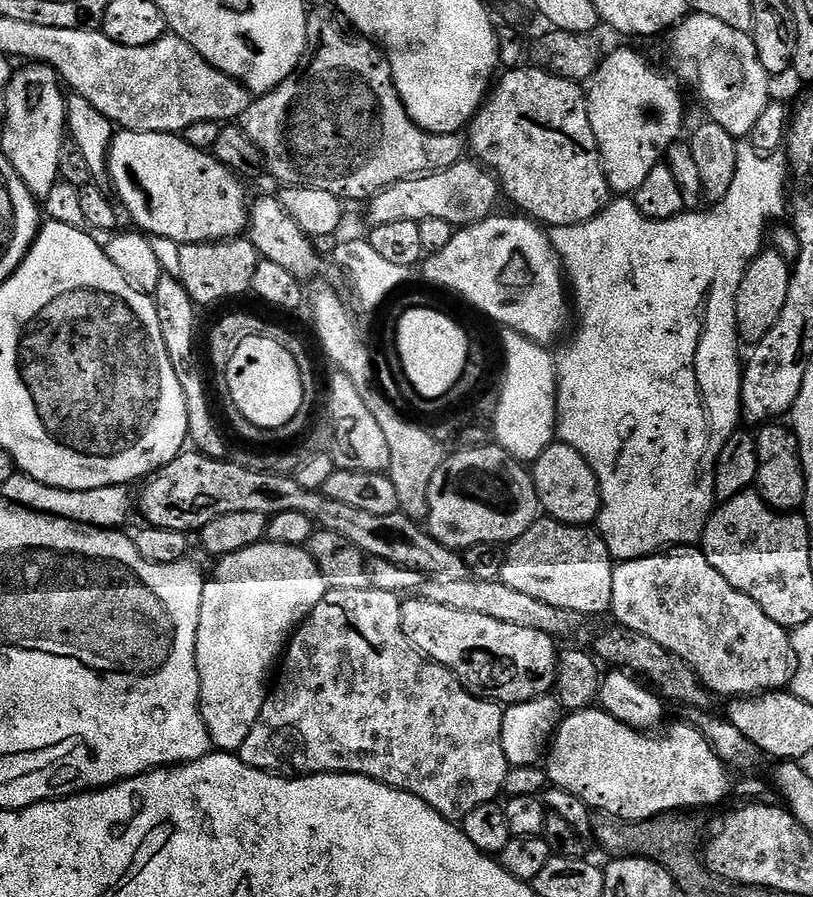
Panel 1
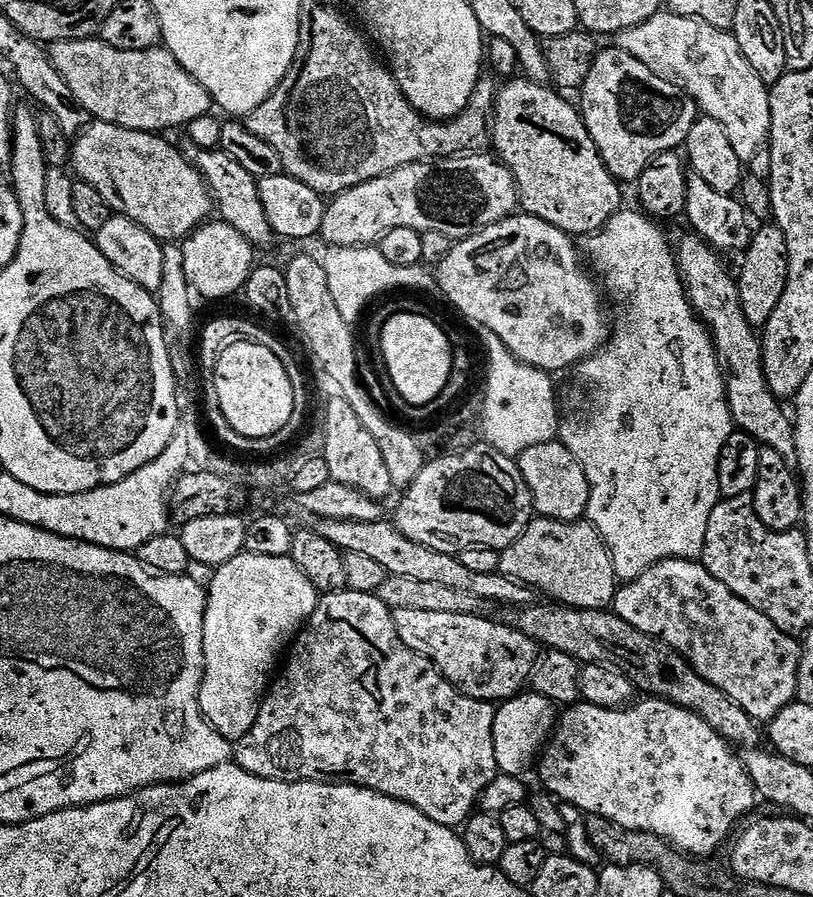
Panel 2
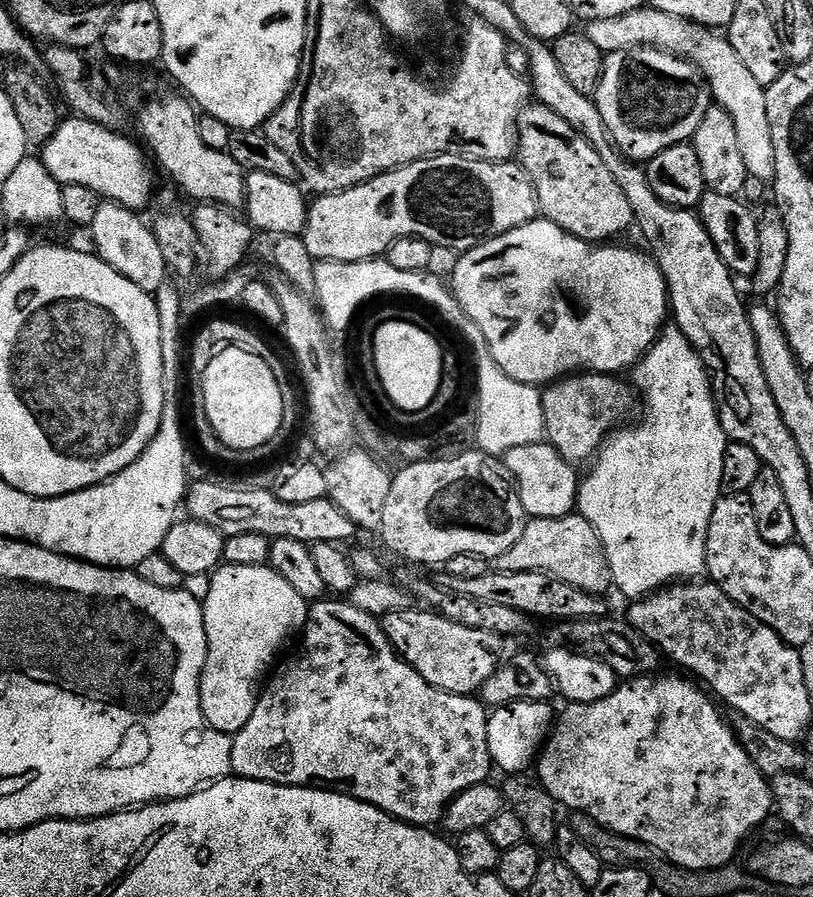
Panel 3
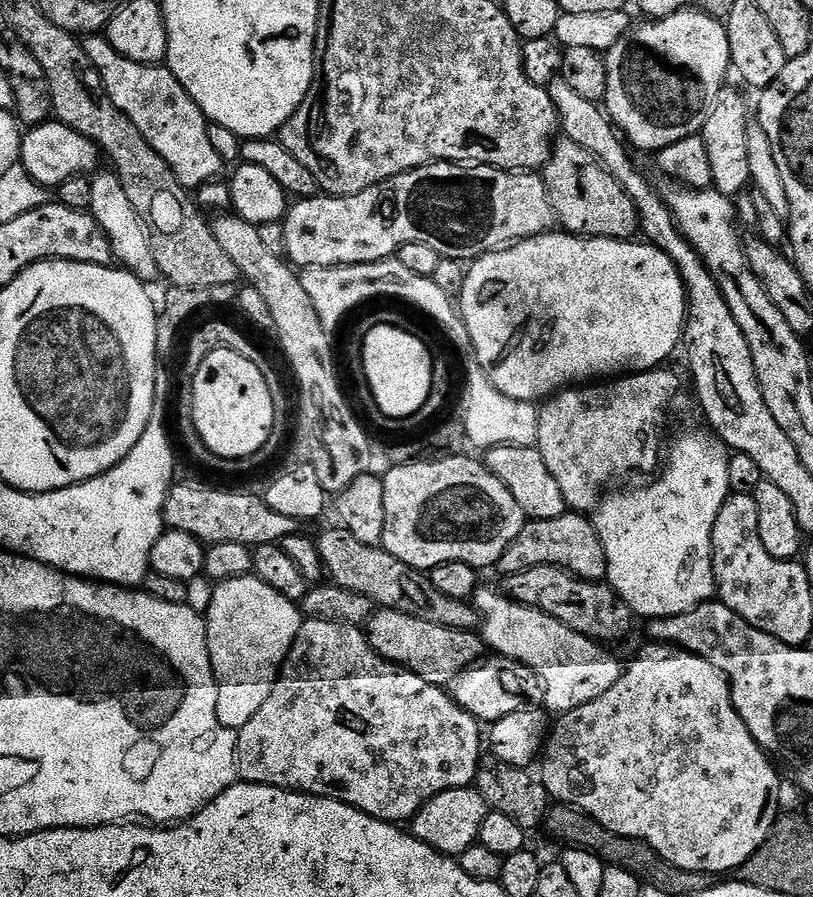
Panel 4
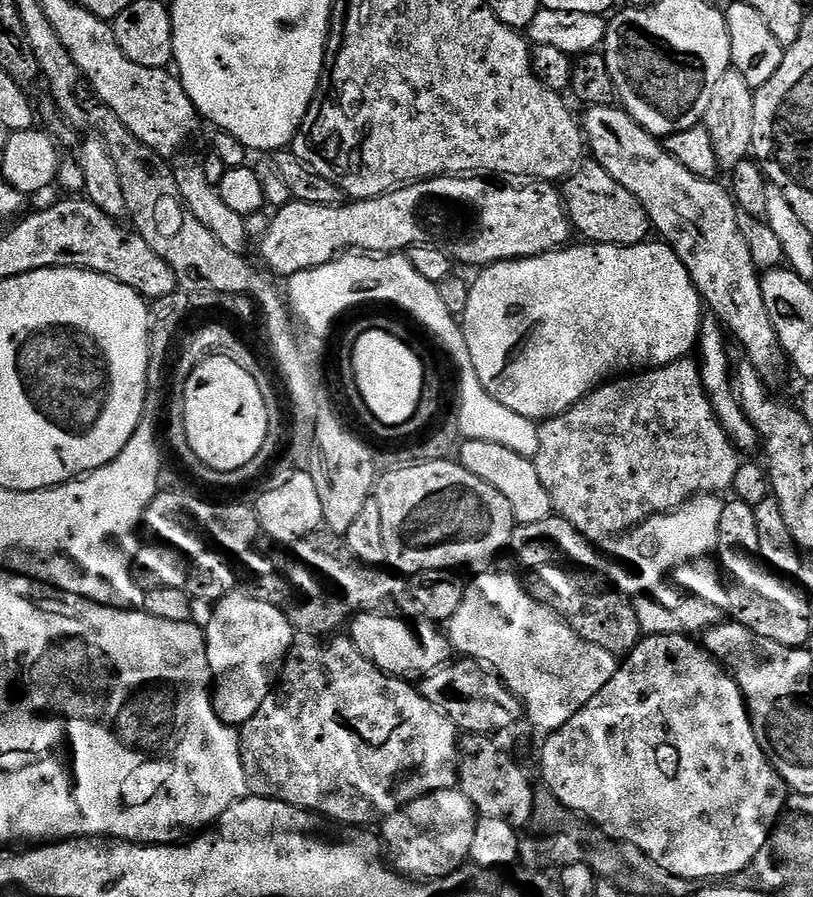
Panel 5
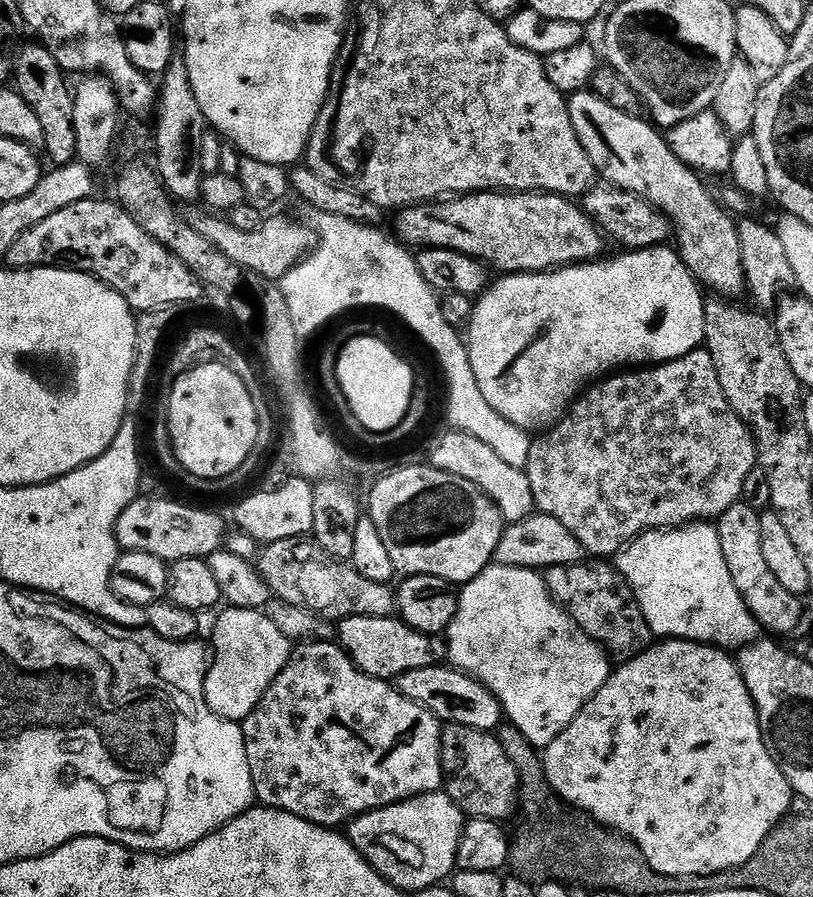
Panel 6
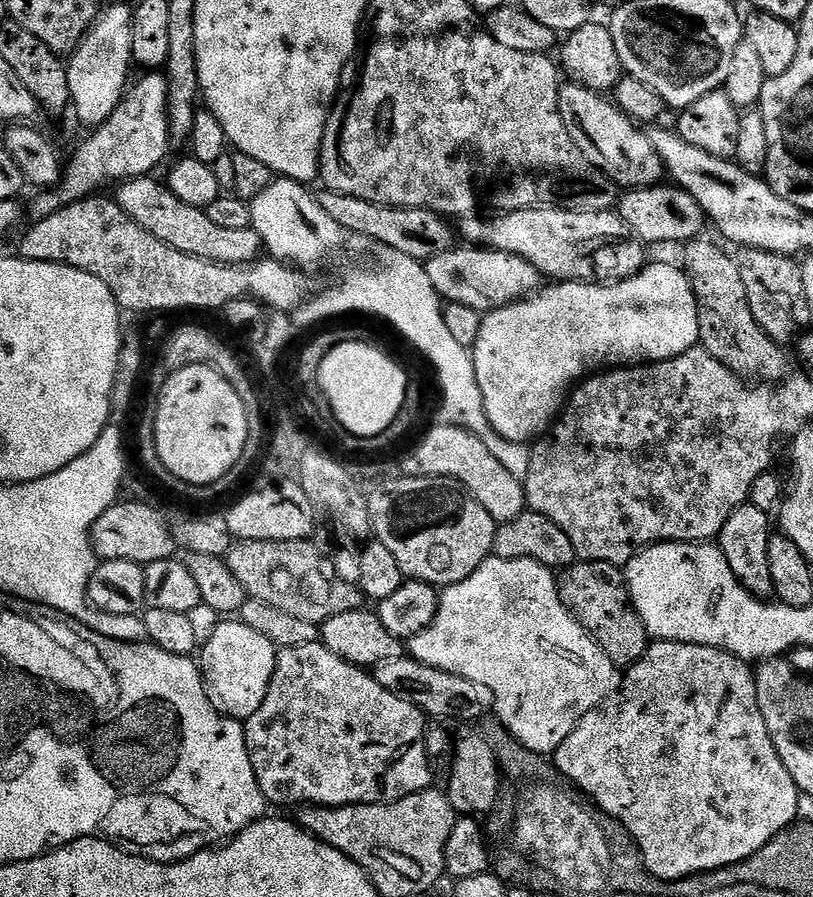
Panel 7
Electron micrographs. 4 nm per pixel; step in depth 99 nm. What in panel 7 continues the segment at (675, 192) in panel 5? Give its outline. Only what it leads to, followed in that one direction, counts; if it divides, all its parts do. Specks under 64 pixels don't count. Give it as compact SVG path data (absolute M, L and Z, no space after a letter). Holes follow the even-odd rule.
M575 82L561 83L558 94L558 110L562 114L562 122L566 122L566 130L570 130L570 138L586 154L586 158L599 172L607 174L609 180L621 189L650 188L665 179L664 163L652 148L647 131L641 125L621 112L615 103L608 104L599 92L591 92L589 88Z

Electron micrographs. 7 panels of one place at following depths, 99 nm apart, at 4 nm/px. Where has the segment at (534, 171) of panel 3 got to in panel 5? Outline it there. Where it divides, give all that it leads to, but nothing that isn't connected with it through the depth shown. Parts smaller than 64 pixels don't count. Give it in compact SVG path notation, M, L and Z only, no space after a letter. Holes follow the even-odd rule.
M595 162L581 163L580 167L567 177L562 184L564 209L572 221L572 227L581 232L585 241L610 246L634 246L649 239L648 232L653 231L652 220L646 214L642 202L626 190L610 173Z

